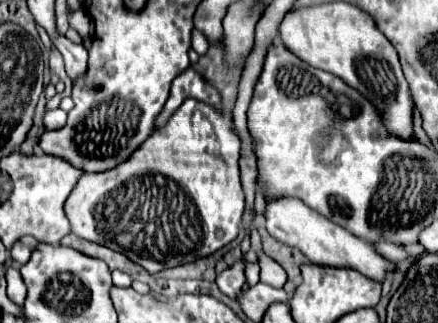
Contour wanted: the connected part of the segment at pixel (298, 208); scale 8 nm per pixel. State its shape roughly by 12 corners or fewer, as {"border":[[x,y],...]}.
{"border":[[265,197],[267,231],[317,265],[383,281],[373,245],[295,197]]}

